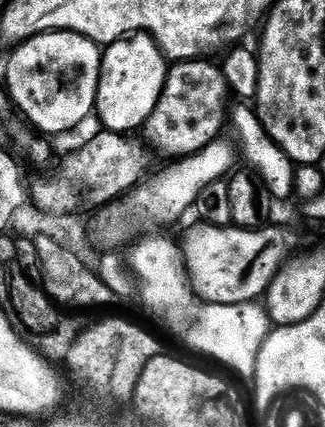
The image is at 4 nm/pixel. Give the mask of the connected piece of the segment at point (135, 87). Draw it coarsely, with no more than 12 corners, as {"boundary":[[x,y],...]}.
{"boundary":[[147,35],[103,50],[94,113],[143,130],[169,62]]}

